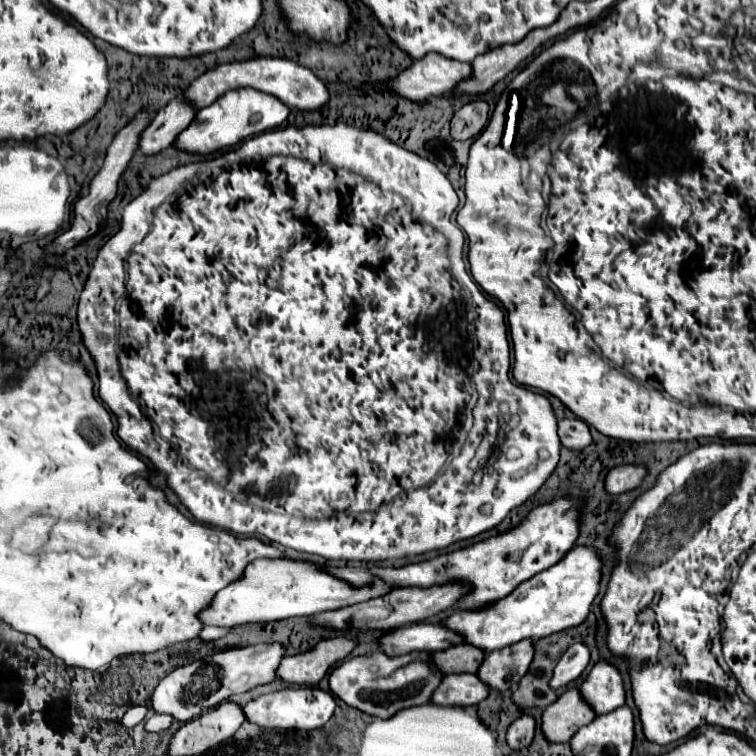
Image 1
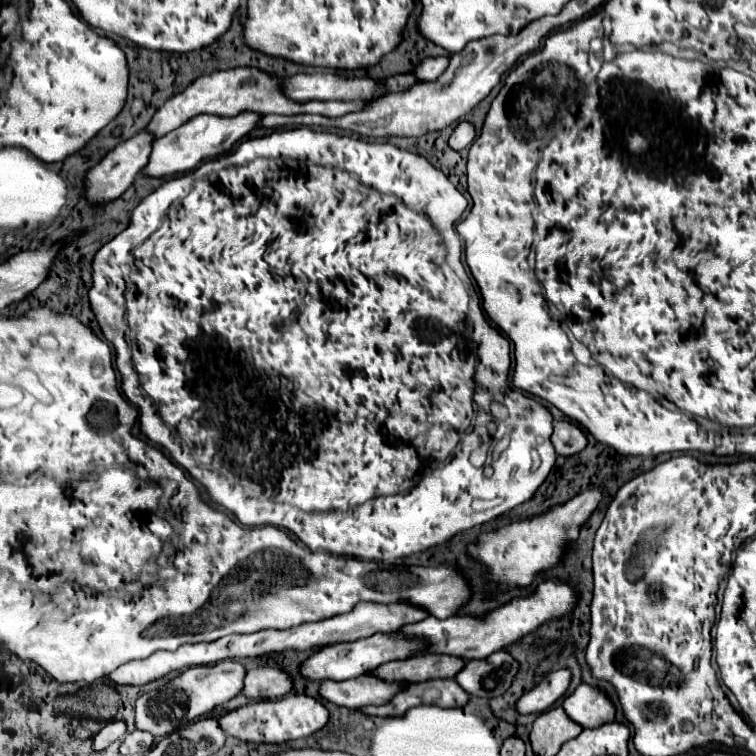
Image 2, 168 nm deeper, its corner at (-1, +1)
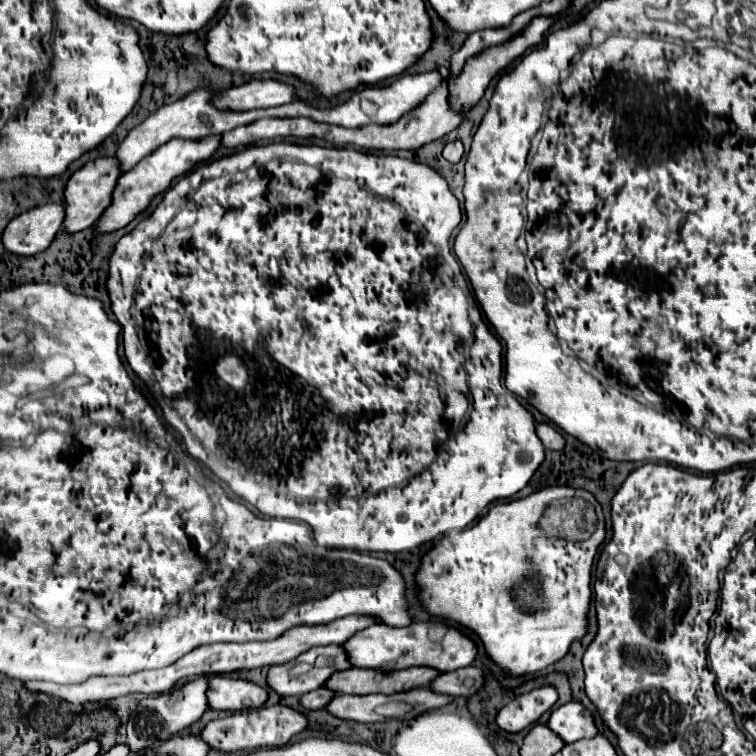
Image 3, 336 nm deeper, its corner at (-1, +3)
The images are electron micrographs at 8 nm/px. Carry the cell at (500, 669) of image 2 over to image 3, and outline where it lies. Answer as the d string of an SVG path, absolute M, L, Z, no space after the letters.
M464 667L456 669L450 673L438 675L428 689L434 693L442 695L452 695L452 697L470 697L482 687L482 671L476 667Z

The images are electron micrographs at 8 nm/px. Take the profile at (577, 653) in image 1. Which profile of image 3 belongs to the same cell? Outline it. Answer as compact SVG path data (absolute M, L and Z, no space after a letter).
M540 687L526 695L512 699L496 715L496 725L508 733L520 733L528 725L536 723L558 699L554 687Z

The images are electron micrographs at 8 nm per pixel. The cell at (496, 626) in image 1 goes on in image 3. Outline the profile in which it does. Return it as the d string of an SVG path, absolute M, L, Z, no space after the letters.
M440 621L428 623L412 623L408 627L380 627L370 625L358 633L354 633L348 641L342 643L344 653L352 667L376 669L376 671L402 671L410 667L432 667L440 673L448 673L454 669L468 667L476 659L476 645L464 633L454 629L452 625Z

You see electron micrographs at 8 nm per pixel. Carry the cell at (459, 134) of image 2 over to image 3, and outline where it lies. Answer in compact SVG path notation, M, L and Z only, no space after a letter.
M450 141L450 143L446 143L442 155L444 155L446 161L450 161L450 163L458 163L458 161L462 159L462 153L464 153L462 143L460 143L460 141Z

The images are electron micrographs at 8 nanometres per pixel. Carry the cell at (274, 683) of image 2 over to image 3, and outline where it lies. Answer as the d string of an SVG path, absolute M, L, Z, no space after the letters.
M212 677L206 697L210 711L244 711L262 707L268 699L268 693L266 689L244 679Z

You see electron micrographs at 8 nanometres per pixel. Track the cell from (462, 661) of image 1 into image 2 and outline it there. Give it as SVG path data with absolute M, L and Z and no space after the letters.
M422 653L414 655L402 661L390 661L374 669L372 673L390 681L408 681L408 683L418 683L418 681L428 681L428 679L452 679L456 673L462 671L466 665L464 659L456 655L434 655L434 653Z

